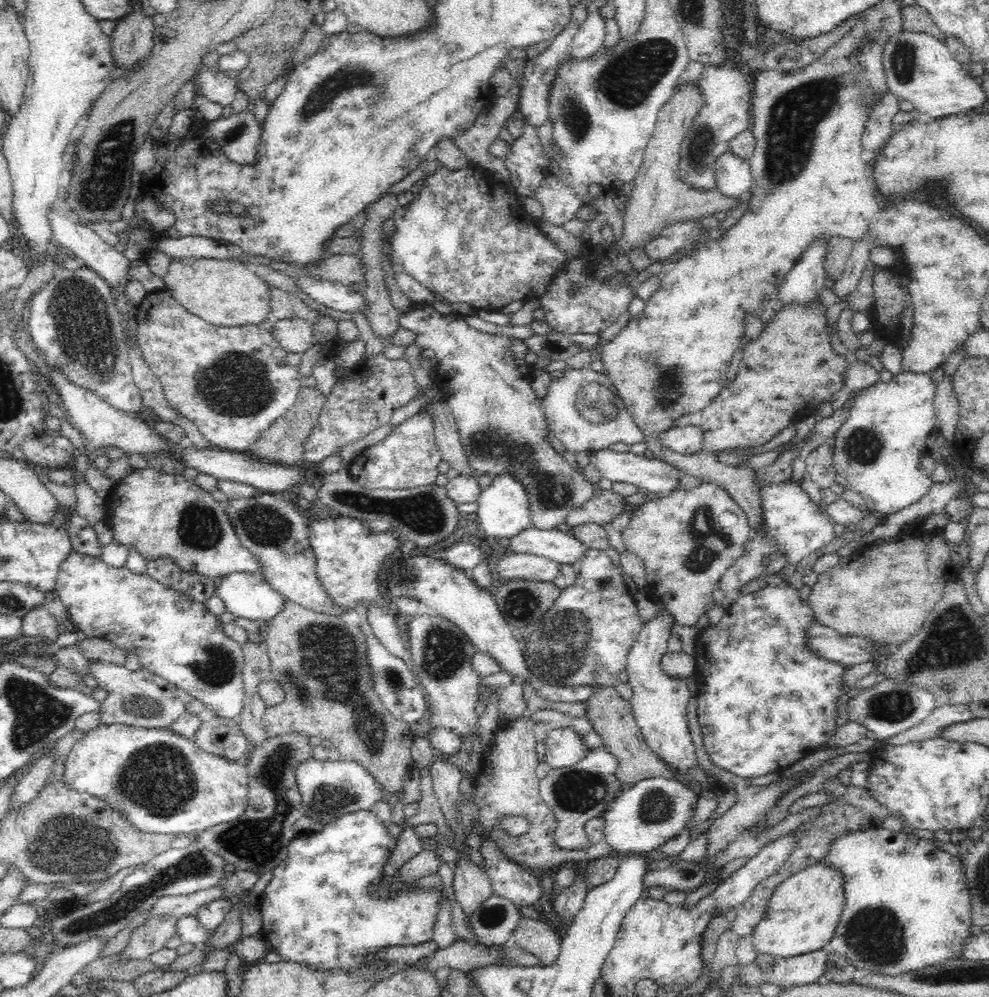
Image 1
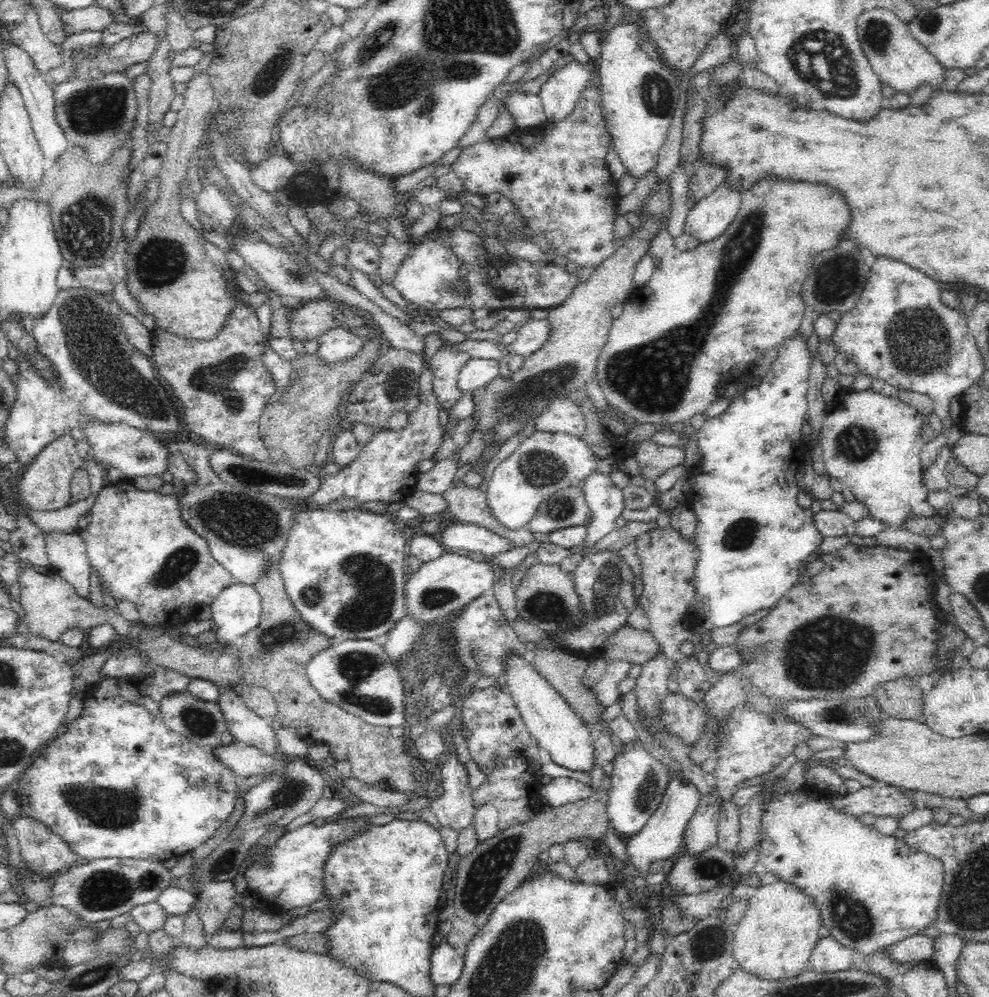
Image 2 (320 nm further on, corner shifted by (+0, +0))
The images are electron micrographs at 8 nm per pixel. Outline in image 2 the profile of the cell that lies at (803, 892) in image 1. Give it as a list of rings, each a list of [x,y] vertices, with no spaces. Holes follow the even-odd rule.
[[[779,880],[757,888],[744,918],[733,926],[733,957],[739,968],[762,980],[786,980],[808,971],[808,962],[823,935],[819,908],[806,892]]]

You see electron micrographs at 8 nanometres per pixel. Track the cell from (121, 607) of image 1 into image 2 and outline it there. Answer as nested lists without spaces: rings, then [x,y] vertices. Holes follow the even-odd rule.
[[[238,689],[221,690],[217,700],[224,713],[230,735],[235,741],[263,750],[267,756],[279,754],[274,725],[252,712],[238,694]]]

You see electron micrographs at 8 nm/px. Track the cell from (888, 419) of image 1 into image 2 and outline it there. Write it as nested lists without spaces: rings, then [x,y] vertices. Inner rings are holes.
[[[869,390],[852,391],[851,394],[840,394],[838,404],[829,407],[821,426],[823,460],[827,475],[837,478],[843,487],[851,490],[855,500],[865,504],[870,517],[882,521],[891,527],[902,526],[908,516],[940,515],[927,503],[928,489],[922,484],[923,469],[920,465],[920,450],[924,444],[922,426],[924,417],[914,408],[902,402],[898,396],[888,396]]]

